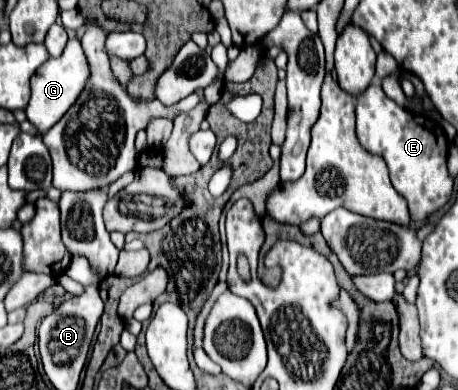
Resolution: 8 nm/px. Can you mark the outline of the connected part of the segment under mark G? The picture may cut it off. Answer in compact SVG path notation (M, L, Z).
M73 37L73 39L69 39L61 57L55 57L55 59L49 59L47 63L43 63L37 69L37 73L31 77L31 101L25 107L27 119L39 131L43 131L43 133L49 131L67 113L67 109L75 103L75 99L79 99L79 91L83 91L89 77L91 77L91 69L89 69L83 45L77 37Z

